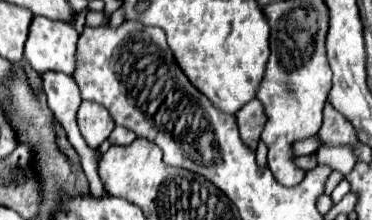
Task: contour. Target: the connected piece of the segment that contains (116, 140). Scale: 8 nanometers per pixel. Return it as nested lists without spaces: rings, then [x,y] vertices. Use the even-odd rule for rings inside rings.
[[[115,126],[115,130],[113,130],[111,136],[109,136],[109,142],[111,142],[111,144],[123,144],[123,146],[125,146],[125,144],[131,144],[135,138],[137,138],[137,136],[135,136],[131,130],[127,130],[127,128],[123,128],[123,126],[121,126],[121,128]]]

